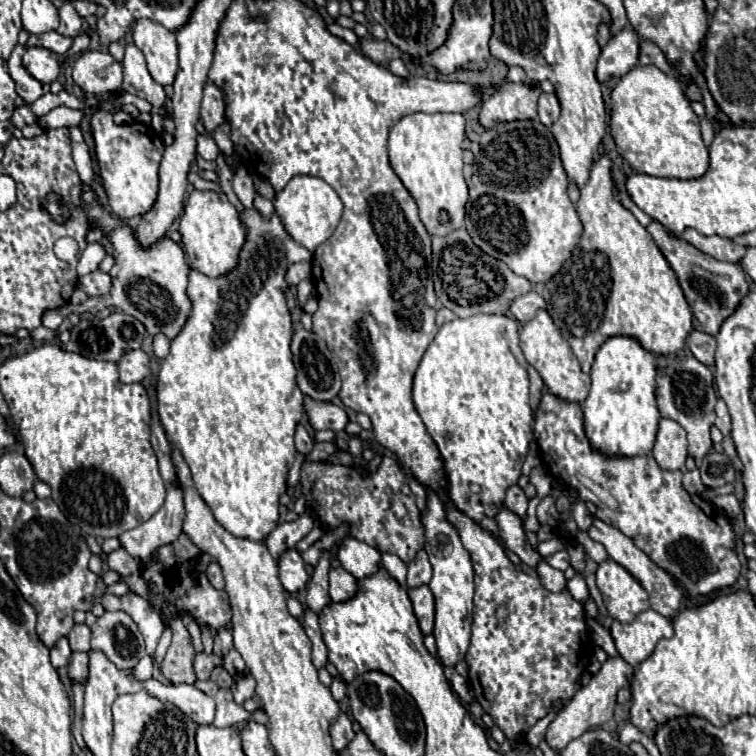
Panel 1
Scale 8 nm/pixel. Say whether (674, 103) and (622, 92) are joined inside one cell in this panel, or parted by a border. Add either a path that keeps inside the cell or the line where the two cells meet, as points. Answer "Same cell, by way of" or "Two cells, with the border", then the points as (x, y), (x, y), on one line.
Same cell, by way of (653, 86)

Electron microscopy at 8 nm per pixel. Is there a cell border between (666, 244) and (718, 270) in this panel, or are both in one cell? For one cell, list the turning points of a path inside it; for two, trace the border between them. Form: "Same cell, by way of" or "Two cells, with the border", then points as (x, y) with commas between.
Same cell, by way of (681, 249)

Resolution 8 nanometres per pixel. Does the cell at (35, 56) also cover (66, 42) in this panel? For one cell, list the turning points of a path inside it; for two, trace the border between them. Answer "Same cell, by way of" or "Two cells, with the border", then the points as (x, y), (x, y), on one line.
Two cells, with the border (28, 46), (44, 47), (45, 49), (49, 49), (49, 51), (53, 51), (53, 53), (57, 53), (57, 55), (61, 57)

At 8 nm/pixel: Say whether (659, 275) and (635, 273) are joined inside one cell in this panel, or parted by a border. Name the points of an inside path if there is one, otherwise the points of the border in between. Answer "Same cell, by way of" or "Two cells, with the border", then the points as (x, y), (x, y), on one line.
Same cell, by way of (657, 278)

